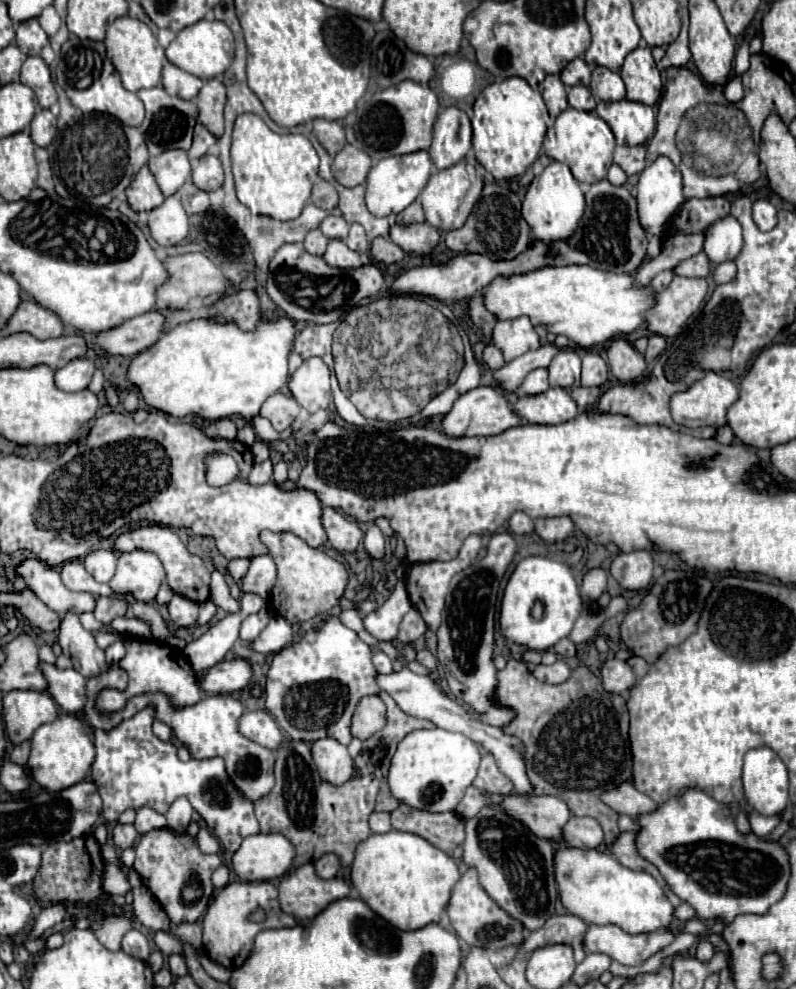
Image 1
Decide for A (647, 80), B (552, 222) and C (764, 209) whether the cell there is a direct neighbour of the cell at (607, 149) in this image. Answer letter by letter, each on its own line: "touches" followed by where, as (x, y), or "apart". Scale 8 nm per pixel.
A: apart
B: touches (569, 169)
C: apart

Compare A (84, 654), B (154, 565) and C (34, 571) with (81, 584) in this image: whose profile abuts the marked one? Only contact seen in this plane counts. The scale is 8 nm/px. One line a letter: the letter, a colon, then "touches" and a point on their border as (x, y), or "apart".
A: apart
B: touches (111, 588)
C: touches (70, 589)

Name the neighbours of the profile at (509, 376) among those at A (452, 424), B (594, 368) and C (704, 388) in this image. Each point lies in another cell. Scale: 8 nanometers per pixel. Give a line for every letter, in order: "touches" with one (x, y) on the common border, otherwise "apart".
A: touches (502, 390)
B: apart
C: apart

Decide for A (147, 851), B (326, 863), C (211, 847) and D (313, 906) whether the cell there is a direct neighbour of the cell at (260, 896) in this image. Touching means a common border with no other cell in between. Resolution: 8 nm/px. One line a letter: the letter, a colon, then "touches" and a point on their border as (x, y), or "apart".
A: touches (207, 907)
B: apart
C: apart
D: touches (277, 897)

